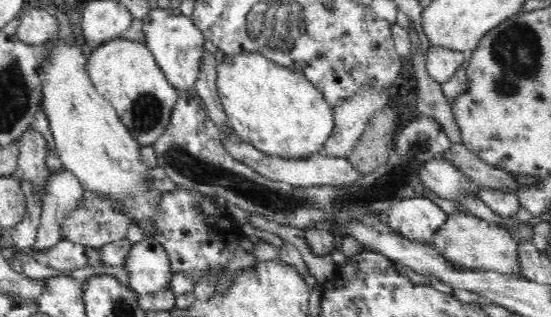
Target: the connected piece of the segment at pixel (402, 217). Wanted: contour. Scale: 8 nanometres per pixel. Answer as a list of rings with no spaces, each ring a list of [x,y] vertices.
[[[418,196],[394,202],[386,213],[396,232],[426,243],[449,217],[432,199]]]

